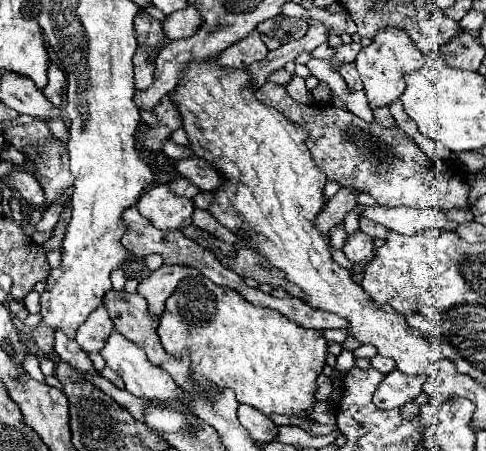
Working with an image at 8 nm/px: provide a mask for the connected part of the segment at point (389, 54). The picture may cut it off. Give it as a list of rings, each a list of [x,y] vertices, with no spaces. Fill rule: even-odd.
[[[386,27],[378,33],[378,37],[374,37],[374,41],[368,47],[364,47],[358,53],[354,65],[364,83],[364,93],[368,97],[370,109],[378,109],[378,107],[388,107],[404,93],[404,75],[420,69],[424,65],[424,55],[414,47],[406,31]]]

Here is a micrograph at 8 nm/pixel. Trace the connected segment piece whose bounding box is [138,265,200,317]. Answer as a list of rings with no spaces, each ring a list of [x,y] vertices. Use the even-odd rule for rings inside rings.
[[[162,265],[158,271],[152,271],[148,277],[144,277],[138,285],[138,293],[146,297],[150,303],[150,313],[158,315],[164,311],[166,299],[174,293],[176,285],[186,277],[200,275],[194,267],[186,265]]]

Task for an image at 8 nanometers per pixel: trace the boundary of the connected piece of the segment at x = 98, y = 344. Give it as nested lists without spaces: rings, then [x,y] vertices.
[[[98,307],[84,325],[80,325],[76,333],[78,345],[86,353],[100,353],[102,345],[106,343],[106,337],[112,333],[112,321],[108,317],[108,311],[104,307]]]

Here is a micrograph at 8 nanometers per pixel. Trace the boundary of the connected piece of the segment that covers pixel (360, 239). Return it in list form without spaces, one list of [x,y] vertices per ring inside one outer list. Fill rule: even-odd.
[[[356,231],[354,235],[348,235],[344,249],[346,257],[354,263],[362,263],[366,259],[374,257],[374,245],[372,245],[372,237],[366,237],[366,233]]]

